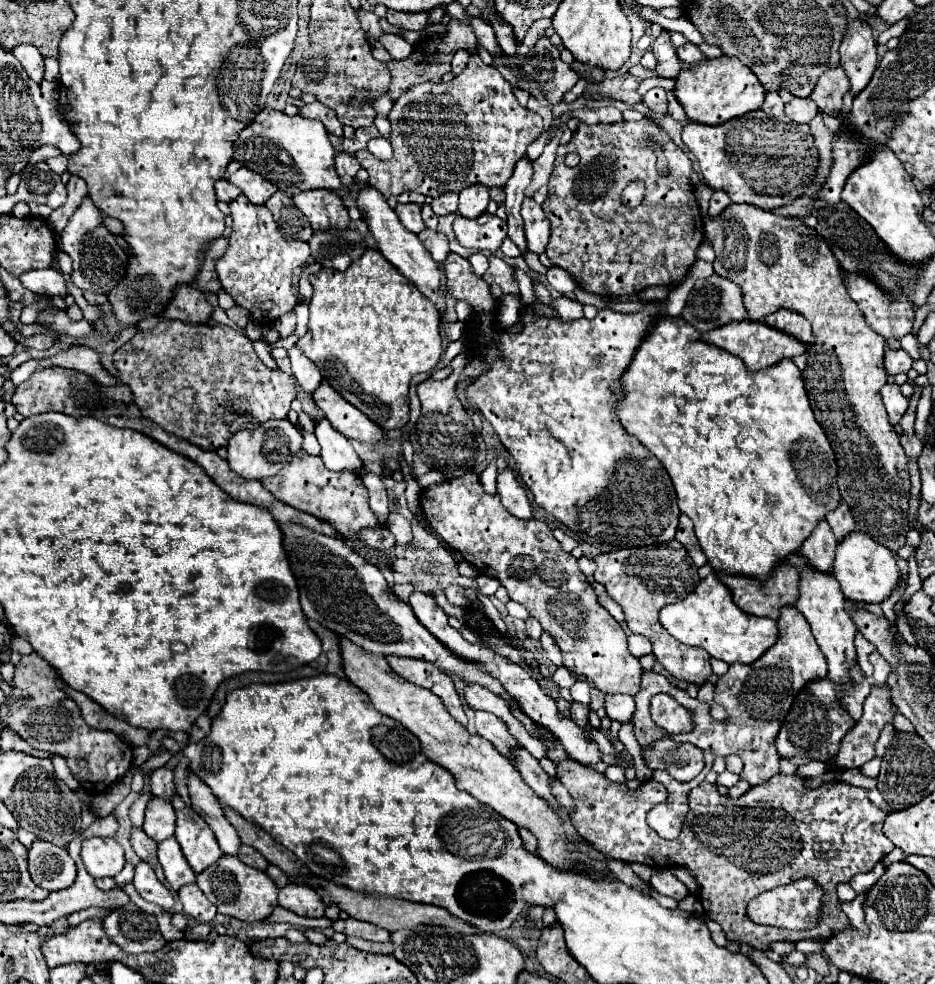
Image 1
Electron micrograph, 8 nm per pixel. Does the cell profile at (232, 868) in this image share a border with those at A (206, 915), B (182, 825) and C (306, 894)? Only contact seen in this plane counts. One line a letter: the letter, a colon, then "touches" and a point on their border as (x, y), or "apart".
A: touches (205, 896)
B: touches (210, 865)
C: touches (276, 898)

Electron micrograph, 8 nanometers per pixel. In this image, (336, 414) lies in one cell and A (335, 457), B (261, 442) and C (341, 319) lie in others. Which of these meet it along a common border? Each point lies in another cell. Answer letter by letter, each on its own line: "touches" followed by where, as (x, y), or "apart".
A: touches (337, 429)
B: apart
C: touches (353, 405)

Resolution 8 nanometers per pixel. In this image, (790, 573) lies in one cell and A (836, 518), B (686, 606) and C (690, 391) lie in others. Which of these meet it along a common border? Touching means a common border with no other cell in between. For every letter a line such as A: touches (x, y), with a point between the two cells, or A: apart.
A: apart
B: touches (739, 606)
C: touches (752, 577)

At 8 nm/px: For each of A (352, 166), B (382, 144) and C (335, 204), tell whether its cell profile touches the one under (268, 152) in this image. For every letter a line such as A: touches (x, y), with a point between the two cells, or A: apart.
A: touches (337, 172)
B: apart
C: touches (317, 188)

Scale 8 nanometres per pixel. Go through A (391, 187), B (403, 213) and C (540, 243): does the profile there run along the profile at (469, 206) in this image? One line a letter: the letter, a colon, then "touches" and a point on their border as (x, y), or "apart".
A: touches (474, 184)
B: apart
C: apart

